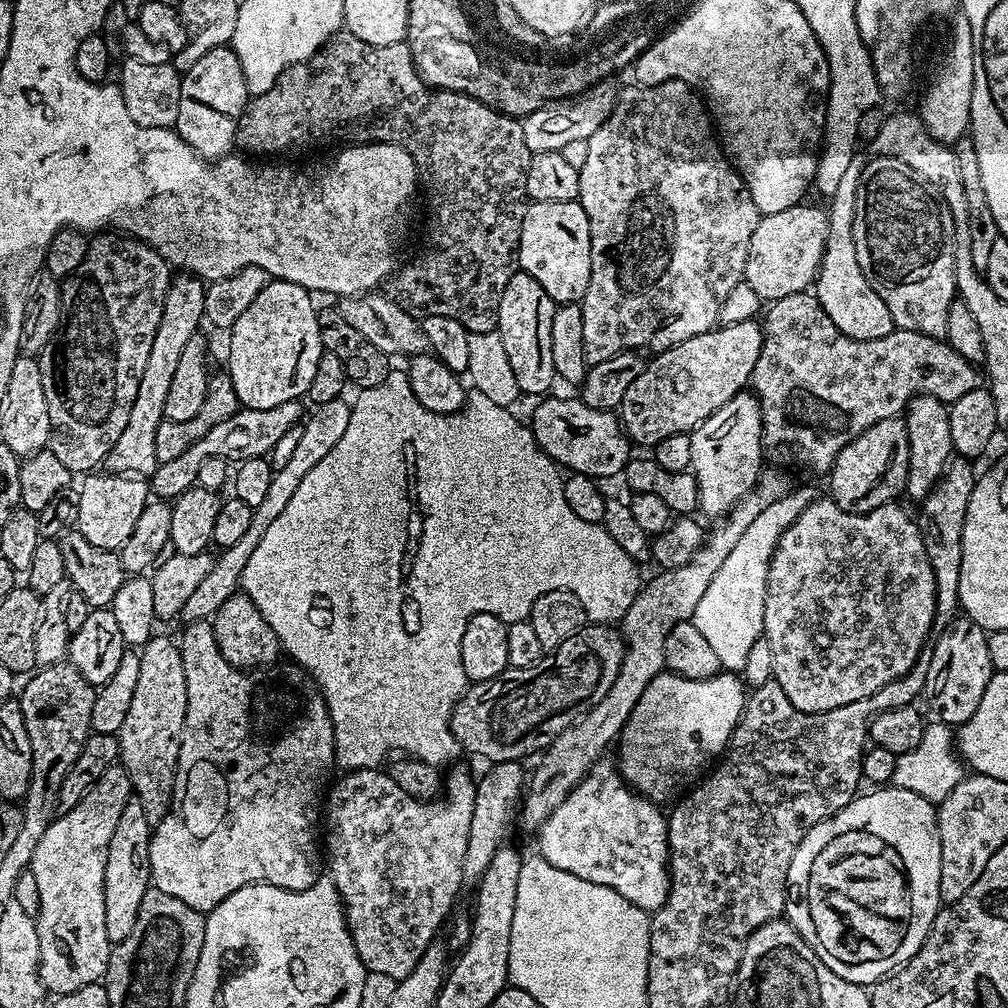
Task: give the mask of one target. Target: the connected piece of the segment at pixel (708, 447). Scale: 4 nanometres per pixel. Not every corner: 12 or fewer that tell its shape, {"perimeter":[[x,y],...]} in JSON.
{"perimeter":[[737,393],[692,429],[699,511],[727,516],[766,464],[760,404]]}

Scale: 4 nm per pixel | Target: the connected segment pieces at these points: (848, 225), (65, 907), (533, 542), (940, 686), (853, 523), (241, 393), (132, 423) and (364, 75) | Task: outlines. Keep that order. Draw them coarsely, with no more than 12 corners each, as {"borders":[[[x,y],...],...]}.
{"borders":[[[863,159],[827,201],[814,294],[855,340],[894,330],[854,250]],[[126,769],[53,819],[38,881],[40,977],[56,996],[101,983],[106,854]],[[351,405],[240,575],[341,769],[444,766],[466,622],[641,569],[513,409]],[[957,618],[931,645],[922,700],[974,718],[994,675],[988,632]],[[813,499],[766,578],[772,679],[803,712],[926,647],[936,587],[899,503]],[[275,278],[227,333],[241,405],[307,397],[313,293]],[[205,281],[168,287],[130,419],[103,467],[151,477],[166,394],[204,320]],[[331,36],[255,93],[236,148],[405,148],[417,318],[497,331],[534,154],[517,117],[425,84],[407,43]]]}

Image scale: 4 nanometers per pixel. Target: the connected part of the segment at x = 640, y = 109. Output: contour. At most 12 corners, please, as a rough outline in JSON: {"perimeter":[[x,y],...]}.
{"perimeter":[[700,93],[590,134],[589,365],[720,324],[761,218]]}

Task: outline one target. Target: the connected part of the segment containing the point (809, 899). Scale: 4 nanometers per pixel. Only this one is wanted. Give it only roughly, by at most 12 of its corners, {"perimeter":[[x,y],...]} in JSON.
{"perimeter":[[912,793],[857,795],[802,838],[783,915],[871,986],[922,946],[940,852]]}

